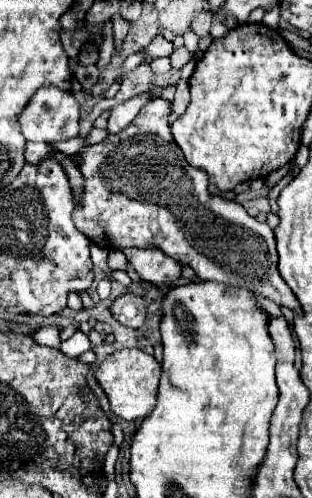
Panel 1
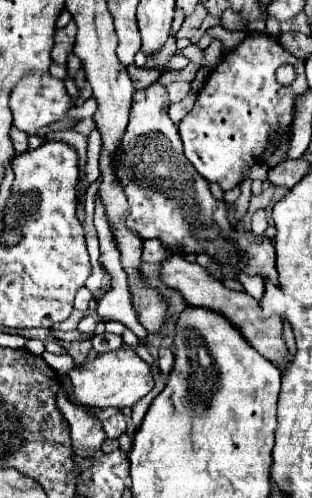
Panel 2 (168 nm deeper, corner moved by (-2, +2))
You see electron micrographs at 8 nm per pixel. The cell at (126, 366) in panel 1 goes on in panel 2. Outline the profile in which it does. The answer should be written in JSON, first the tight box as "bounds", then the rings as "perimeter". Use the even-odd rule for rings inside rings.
{"bounds":[69,350,155,408],"perimeter":[[[113,350],[113,352],[101,352],[95,360],[85,362],[83,366],[75,366],[69,372],[69,378],[73,382],[73,400],[85,406],[97,406],[97,408],[133,408],[141,398],[145,398],[153,386],[155,378],[151,374],[151,366],[143,362],[133,350]]]}

